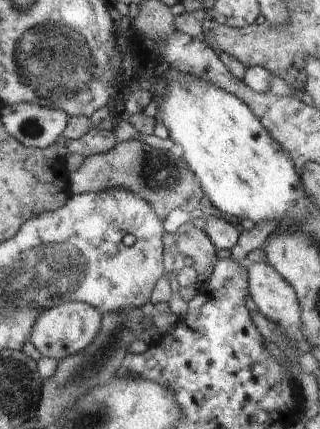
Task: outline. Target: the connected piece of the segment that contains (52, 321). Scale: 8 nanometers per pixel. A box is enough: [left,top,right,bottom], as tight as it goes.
[29,301,102,361]

